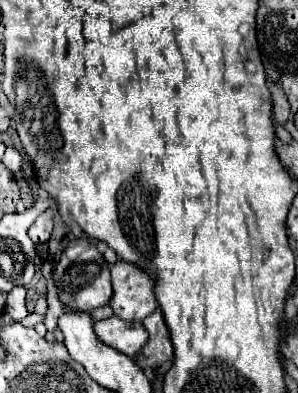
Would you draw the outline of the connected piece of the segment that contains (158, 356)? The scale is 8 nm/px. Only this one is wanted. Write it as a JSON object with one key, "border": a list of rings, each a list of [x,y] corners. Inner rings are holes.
{"border":[[[161,308],[149,314],[143,320],[143,326],[149,334],[149,340],[141,348],[141,352],[135,356],[137,366],[145,370],[145,368],[155,368],[173,360],[173,346],[171,346],[171,338],[169,338],[163,314],[161,314]]]}

